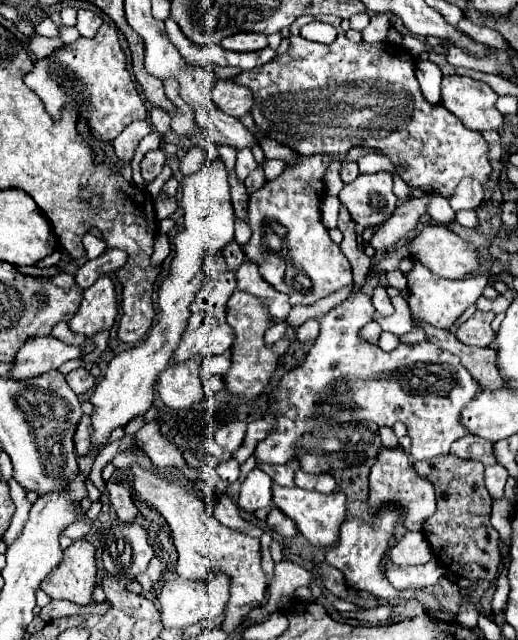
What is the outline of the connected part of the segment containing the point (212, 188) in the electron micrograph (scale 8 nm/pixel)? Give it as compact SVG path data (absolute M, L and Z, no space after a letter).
M217 156L209 158L197 174L183 178L181 204L185 210L185 230L181 230L173 240L175 258L171 262L169 278L159 286L159 322L151 328L145 342L117 354L109 362L103 380L97 384L93 396L89 398L89 402L95 404L95 434L91 438L93 448L101 446L109 438L111 430L125 426L133 416L145 414L149 410L149 406L153 404L153 386L159 374L169 366L173 350L177 350L177 342L181 342L181 334L185 332L185 326L189 322L189 306L197 296L197 290L201 290L201 286L205 284L205 258L219 254L229 242L235 240L227 170Z

